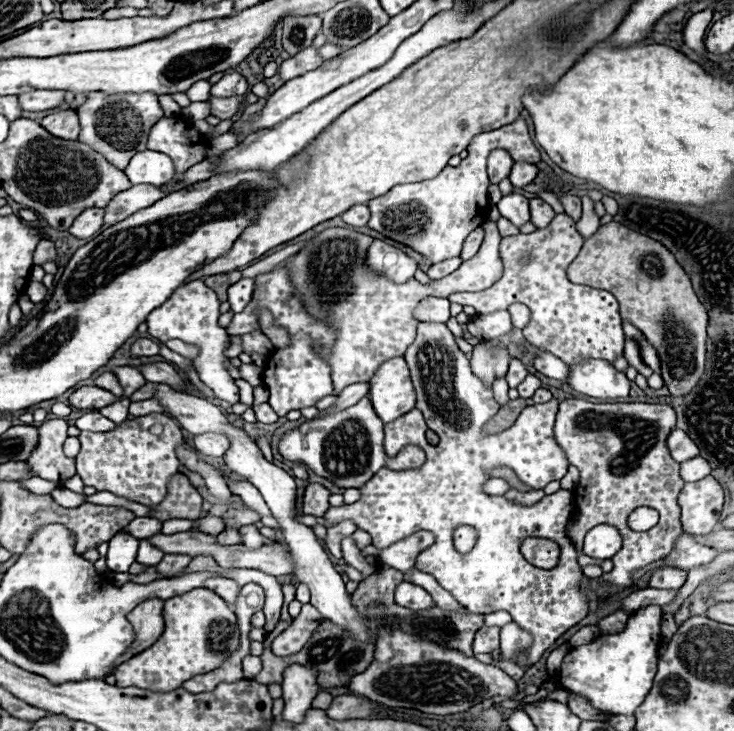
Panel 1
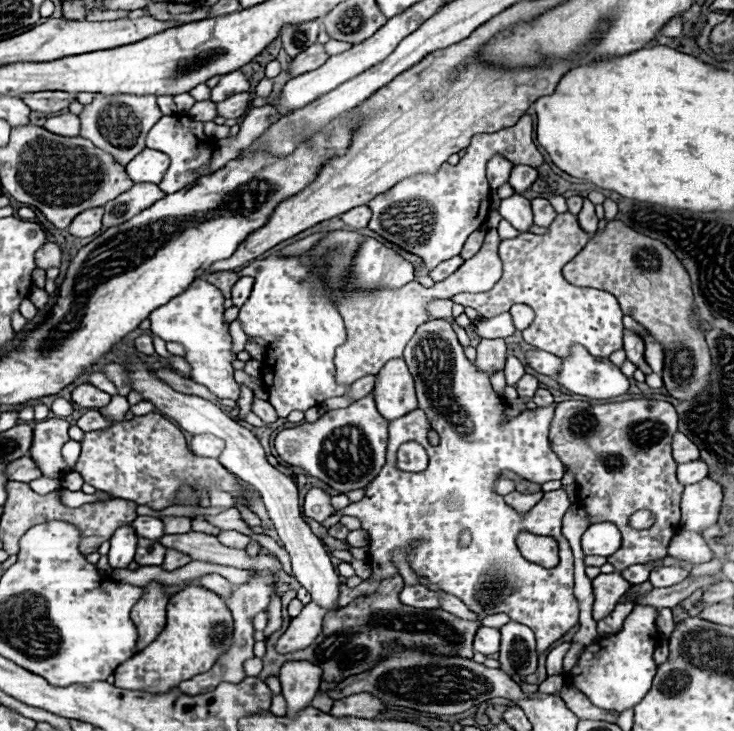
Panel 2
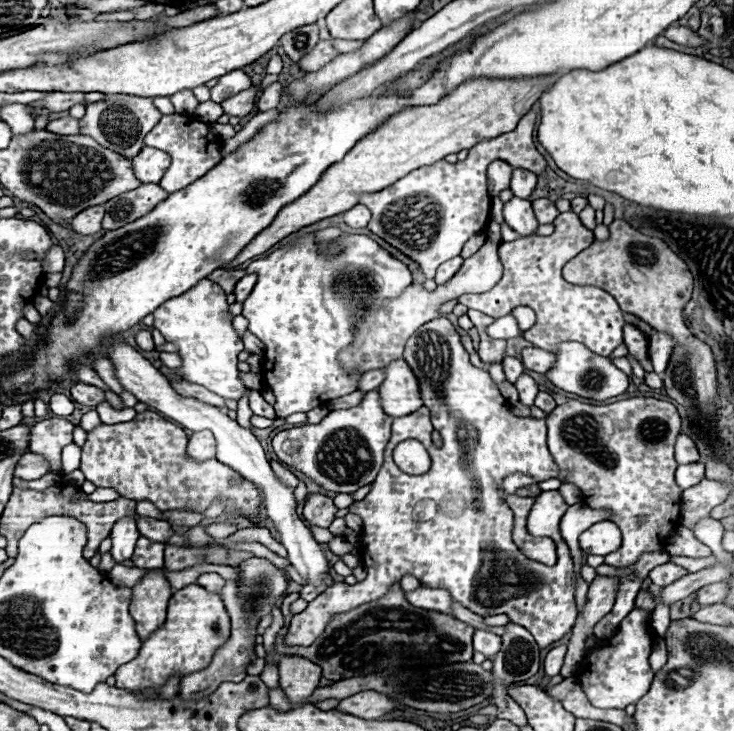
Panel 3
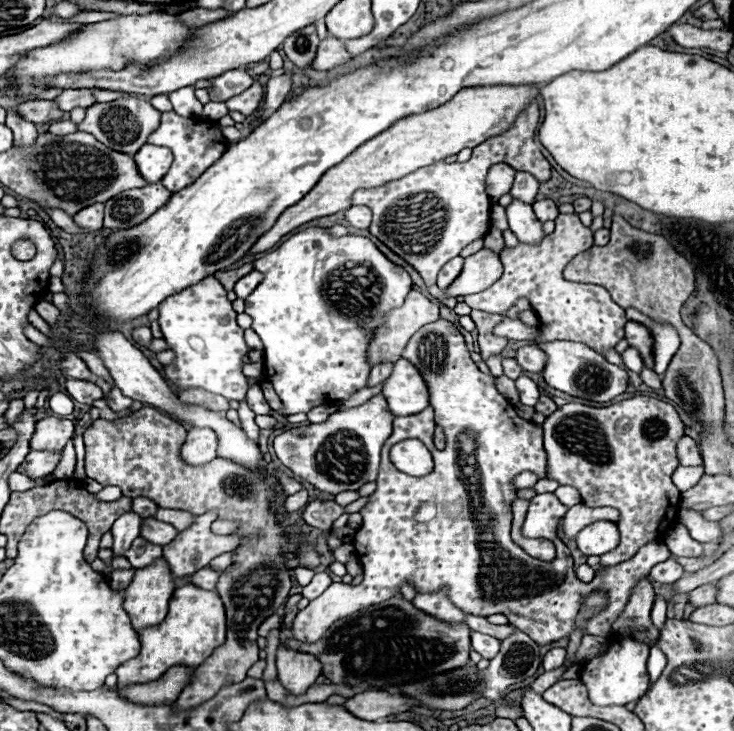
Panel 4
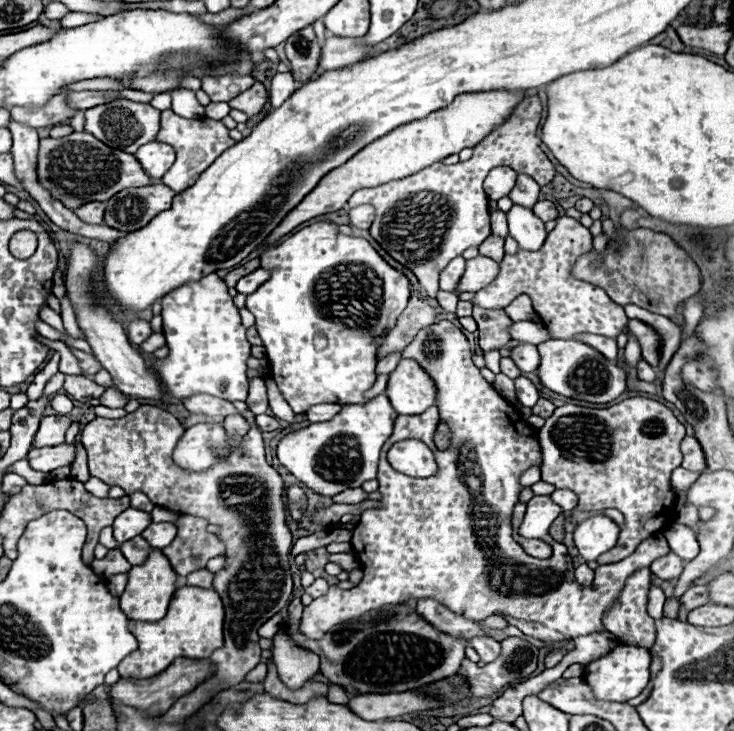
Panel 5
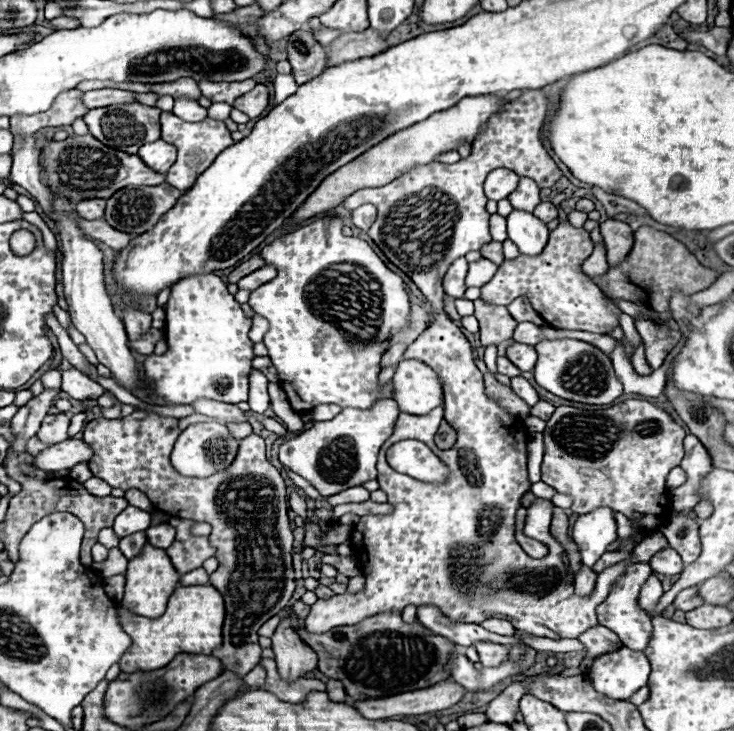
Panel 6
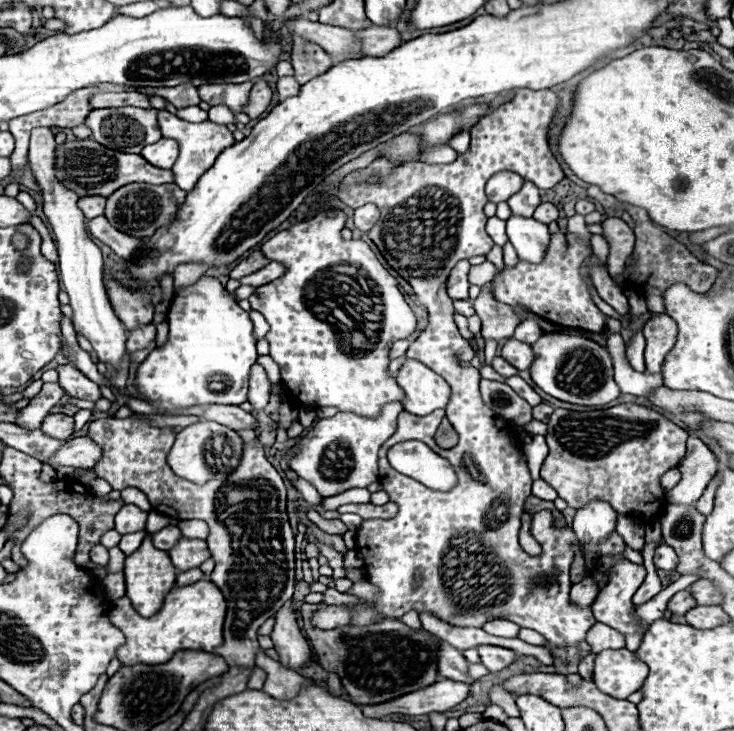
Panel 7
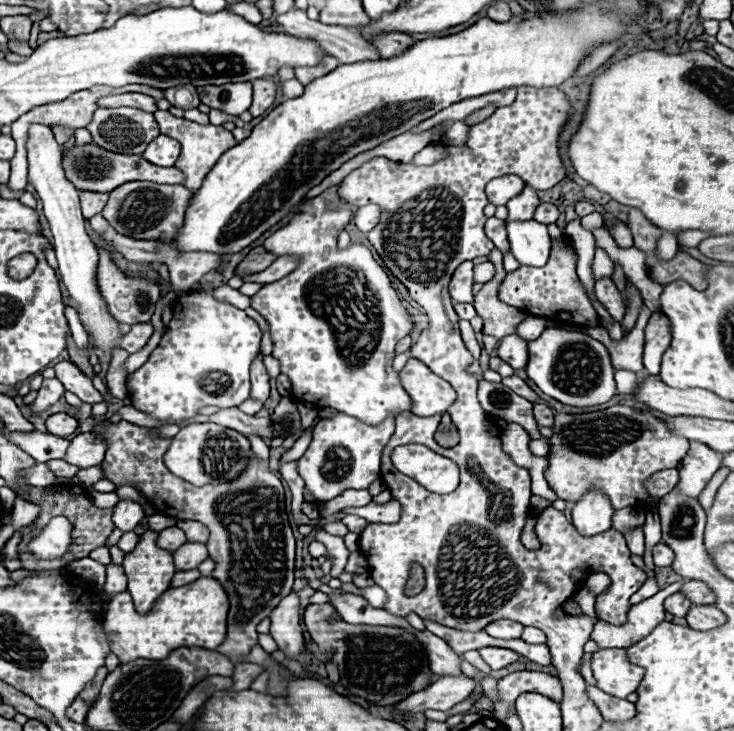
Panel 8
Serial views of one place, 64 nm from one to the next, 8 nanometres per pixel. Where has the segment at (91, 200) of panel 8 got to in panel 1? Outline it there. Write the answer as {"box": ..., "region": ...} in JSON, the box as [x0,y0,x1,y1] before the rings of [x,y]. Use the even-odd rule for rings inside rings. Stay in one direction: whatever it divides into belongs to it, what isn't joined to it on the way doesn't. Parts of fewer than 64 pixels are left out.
{"box":[68,210,104,238],"region":[[[84,210],[80,216],[76,216],[68,232],[76,238],[90,238],[100,232],[102,216],[104,216],[104,210]]]}

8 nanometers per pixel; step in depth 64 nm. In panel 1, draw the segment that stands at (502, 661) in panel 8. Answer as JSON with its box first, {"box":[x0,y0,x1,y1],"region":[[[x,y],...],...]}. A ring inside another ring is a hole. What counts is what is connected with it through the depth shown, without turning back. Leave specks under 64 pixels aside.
{"box":[474,626,500,654],"region":[[[484,626],[476,632],[474,638],[474,654],[490,654],[498,648],[498,638],[500,638],[500,628]]]}

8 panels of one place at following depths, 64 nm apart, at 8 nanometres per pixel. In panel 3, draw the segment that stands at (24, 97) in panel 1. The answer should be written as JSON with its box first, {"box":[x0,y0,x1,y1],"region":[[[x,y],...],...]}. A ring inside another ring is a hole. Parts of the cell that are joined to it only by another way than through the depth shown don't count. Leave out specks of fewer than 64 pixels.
{"box":[32,92,86,112],"region":[[[51,92],[44,100],[32,102],[32,104],[42,104],[52,112],[66,112],[74,104],[86,104],[86,98],[83,92]]]}

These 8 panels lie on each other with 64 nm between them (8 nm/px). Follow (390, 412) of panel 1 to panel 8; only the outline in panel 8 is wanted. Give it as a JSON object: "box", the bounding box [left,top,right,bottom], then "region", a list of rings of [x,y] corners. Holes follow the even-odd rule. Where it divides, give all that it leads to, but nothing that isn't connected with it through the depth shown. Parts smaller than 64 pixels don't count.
{"box":[400,358,456,418],"region":[[[416,358],[400,370],[400,382],[412,398],[412,414],[422,418],[444,414],[456,400],[454,388]]]}

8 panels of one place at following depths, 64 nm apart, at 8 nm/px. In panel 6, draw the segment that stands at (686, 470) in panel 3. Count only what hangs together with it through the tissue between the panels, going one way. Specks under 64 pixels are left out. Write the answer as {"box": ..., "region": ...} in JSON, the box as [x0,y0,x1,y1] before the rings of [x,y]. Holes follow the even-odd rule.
{"box":[666,468,686,490],"region":[[[672,468],[670,470],[670,474],[666,476],[666,486],[672,490],[672,488],[676,488],[676,486],[680,486],[680,484],[684,484],[686,482],[686,474],[684,474],[684,470],[680,470],[680,468]]]}

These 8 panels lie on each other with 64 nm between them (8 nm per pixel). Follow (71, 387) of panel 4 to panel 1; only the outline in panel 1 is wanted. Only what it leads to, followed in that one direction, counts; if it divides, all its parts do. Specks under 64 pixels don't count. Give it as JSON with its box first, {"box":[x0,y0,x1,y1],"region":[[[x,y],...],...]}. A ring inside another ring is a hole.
{"box":[70,386,118,410],"region":[[[82,386],[70,396],[70,404],[74,408],[84,408],[84,410],[100,410],[118,398],[106,390],[100,390],[96,386]]]}

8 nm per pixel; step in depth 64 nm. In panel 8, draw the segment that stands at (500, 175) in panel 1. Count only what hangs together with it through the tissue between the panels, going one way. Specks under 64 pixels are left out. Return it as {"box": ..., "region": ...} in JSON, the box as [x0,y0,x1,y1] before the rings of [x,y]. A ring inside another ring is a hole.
{"box":[486,176,524,206],"region":[[[500,176],[494,178],[492,182],[488,182],[486,186],[486,194],[490,204],[494,206],[504,206],[508,200],[512,200],[514,196],[518,196],[524,190],[524,182],[518,176]]]}

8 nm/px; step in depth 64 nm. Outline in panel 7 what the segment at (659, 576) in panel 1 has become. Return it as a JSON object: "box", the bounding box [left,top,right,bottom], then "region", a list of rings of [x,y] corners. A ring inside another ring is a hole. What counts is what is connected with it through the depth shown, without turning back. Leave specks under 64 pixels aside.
{"box":[654,544,676,570],"region":[[[660,544],[654,554],[654,564],[660,570],[676,570],[676,552],[670,546]]]}

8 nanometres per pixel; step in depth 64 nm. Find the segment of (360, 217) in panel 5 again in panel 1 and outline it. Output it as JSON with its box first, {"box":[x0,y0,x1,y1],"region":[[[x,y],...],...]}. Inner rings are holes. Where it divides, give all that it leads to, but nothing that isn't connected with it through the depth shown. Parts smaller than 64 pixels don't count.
{"box":[342,204,370,226],"region":[[[356,204],[342,214],[342,220],[350,226],[366,226],[370,220],[370,210],[366,204]]]}

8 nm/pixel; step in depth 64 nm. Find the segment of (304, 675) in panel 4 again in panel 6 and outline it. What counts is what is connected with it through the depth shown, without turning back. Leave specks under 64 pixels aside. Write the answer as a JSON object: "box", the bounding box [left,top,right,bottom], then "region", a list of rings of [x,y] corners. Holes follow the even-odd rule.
{"box":[272,616,318,680],"region":[[[284,616],[280,620],[280,626],[272,636],[272,650],[276,654],[278,672],[284,680],[302,678],[306,672],[312,672],[318,666],[316,652],[300,640],[296,630],[292,628],[290,616]]]}

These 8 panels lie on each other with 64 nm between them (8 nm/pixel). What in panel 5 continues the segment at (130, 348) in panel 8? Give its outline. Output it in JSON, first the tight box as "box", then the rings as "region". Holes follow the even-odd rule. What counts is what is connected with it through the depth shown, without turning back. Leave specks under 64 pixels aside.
{"box":[138,332,166,354],"region":[[[152,332],[152,336],[146,340],[146,342],[142,342],[138,348],[142,350],[142,352],[148,352],[148,354],[152,354],[154,350],[158,350],[160,346],[164,346],[166,344],[166,340],[164,340],[164,336],[160,334],[160,332]]]}

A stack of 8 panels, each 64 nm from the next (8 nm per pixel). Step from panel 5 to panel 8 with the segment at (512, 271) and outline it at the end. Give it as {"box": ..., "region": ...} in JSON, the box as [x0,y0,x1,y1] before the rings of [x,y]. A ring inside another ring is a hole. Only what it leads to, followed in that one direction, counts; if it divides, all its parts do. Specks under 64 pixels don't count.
{"box":[500,242,598,326],"region":[[[552,242],[552,252],[546,266],[542,268],[520,266],[516,272],[506,274],[500,286],[500,300],[510,306],[522,308],[534,316],[558,318],[564,322],[574,322],[584,326],[598,326],[598,314],[592,308],[590,300],[586,298],[584,290],[580,288],[576,276],[576,254],[564,248],[560,242]]]}

